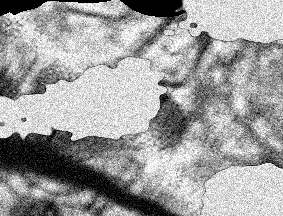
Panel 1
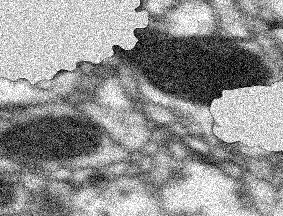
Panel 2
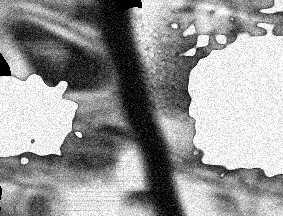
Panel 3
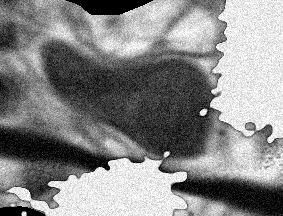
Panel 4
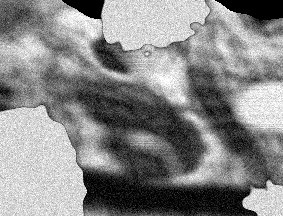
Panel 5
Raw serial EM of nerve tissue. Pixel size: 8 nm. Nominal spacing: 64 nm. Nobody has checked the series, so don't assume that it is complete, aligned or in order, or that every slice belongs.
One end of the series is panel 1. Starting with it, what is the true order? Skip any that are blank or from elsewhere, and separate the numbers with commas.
1, 4, 3, 2, 5

